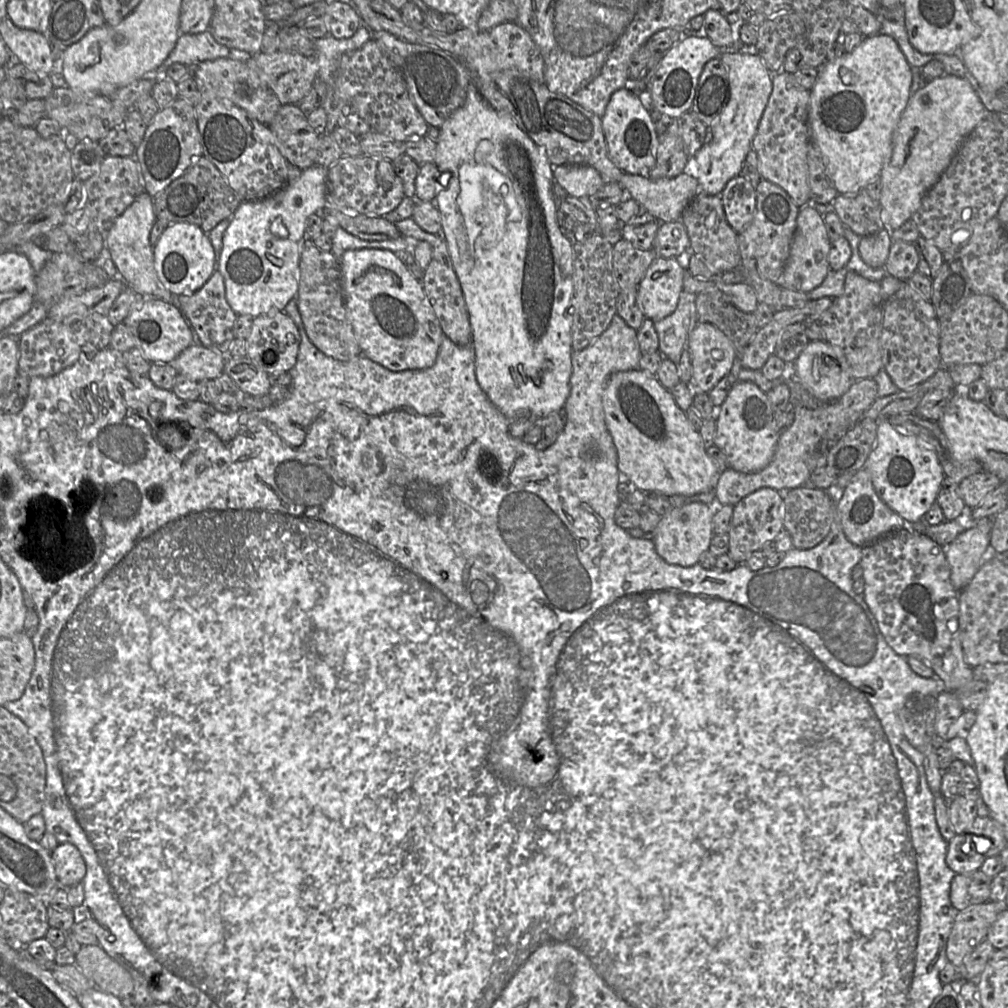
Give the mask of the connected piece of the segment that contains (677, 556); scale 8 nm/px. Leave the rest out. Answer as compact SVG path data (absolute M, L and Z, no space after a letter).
M701 502L685 504L661 516L653 538L658 555L667 563L681 567L697 565L700 556L708 551L713 532L715 507Z

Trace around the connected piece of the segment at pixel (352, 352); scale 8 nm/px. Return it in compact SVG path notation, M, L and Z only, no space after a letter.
M309 238L302 243L296 299L307 336L318 350L341 362L348 362L361 354L345 306L340 259L331 251L319 249Z

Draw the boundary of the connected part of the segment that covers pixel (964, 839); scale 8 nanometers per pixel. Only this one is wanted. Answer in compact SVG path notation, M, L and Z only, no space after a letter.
M964 832L955 834L948 842L946 863L954 873L964 874L980 869L986 857L976 850L975 842L979 839L985 838Z

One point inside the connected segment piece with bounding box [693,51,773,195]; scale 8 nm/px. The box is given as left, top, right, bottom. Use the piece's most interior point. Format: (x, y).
(729, 137)

